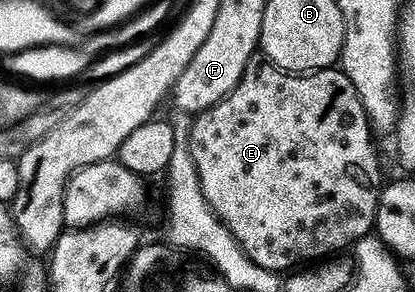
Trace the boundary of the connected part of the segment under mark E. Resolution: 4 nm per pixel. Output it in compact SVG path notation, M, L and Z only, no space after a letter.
M253 57L245 65L245 71L241 75L244 83L238 81L237 87L233 88L227 96L228 103L223 103L220 99L200 111L192 120L196 131L190 129L189 149L193 158L194 169L197 170L198 181L200 182L201 193L204 194L209 209L228 227L230 233L240 243L241 249L258 266L277 273L287 272L297 265L307 264L309 261L319 260L321 257L328 257L331 251L336 251L339 247L352 245L356 240L363 238L373 230L376 222L376 204L378 202L378 188L381 186L380 175L376 170L380 163L372 159L372 135L368 113L364 111L363 98L357 87L351 84L352 75L347 70L339 69L335 66L324 67L321 71L310 71L307 73L289 73L283 71L276 75L279 68L268 62L263 57Z

